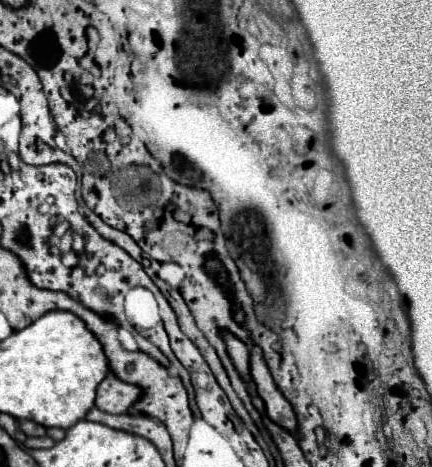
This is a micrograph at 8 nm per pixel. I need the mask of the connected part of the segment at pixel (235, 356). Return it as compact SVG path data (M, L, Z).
M223 334L225 342L227 342L227 352L235 364L235 368L241 372L241 376L245 376L249 380L249 350L243 342L239 342L237 338L233 338L231 334Z

